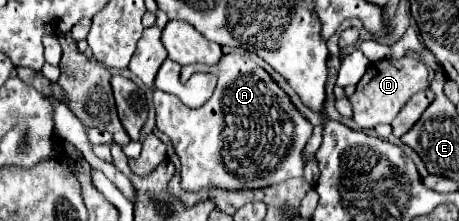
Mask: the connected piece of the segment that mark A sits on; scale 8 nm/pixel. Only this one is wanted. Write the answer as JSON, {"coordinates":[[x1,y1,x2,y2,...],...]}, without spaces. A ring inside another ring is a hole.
{"coordinates":[[230,52,224,54,216,66,184,66,182,78,188,78,194,72,212,72,218,78,212,98,200,108,188,108,176,96,154,90,156,124,170,138,180,158,180,184,186,192,198,192,202,188,254,190,302,176,304,146,312,136,312,124,298,112,298,108,290,102,290,96,270,78,270,74,264,68,260,68,248,56]]}

